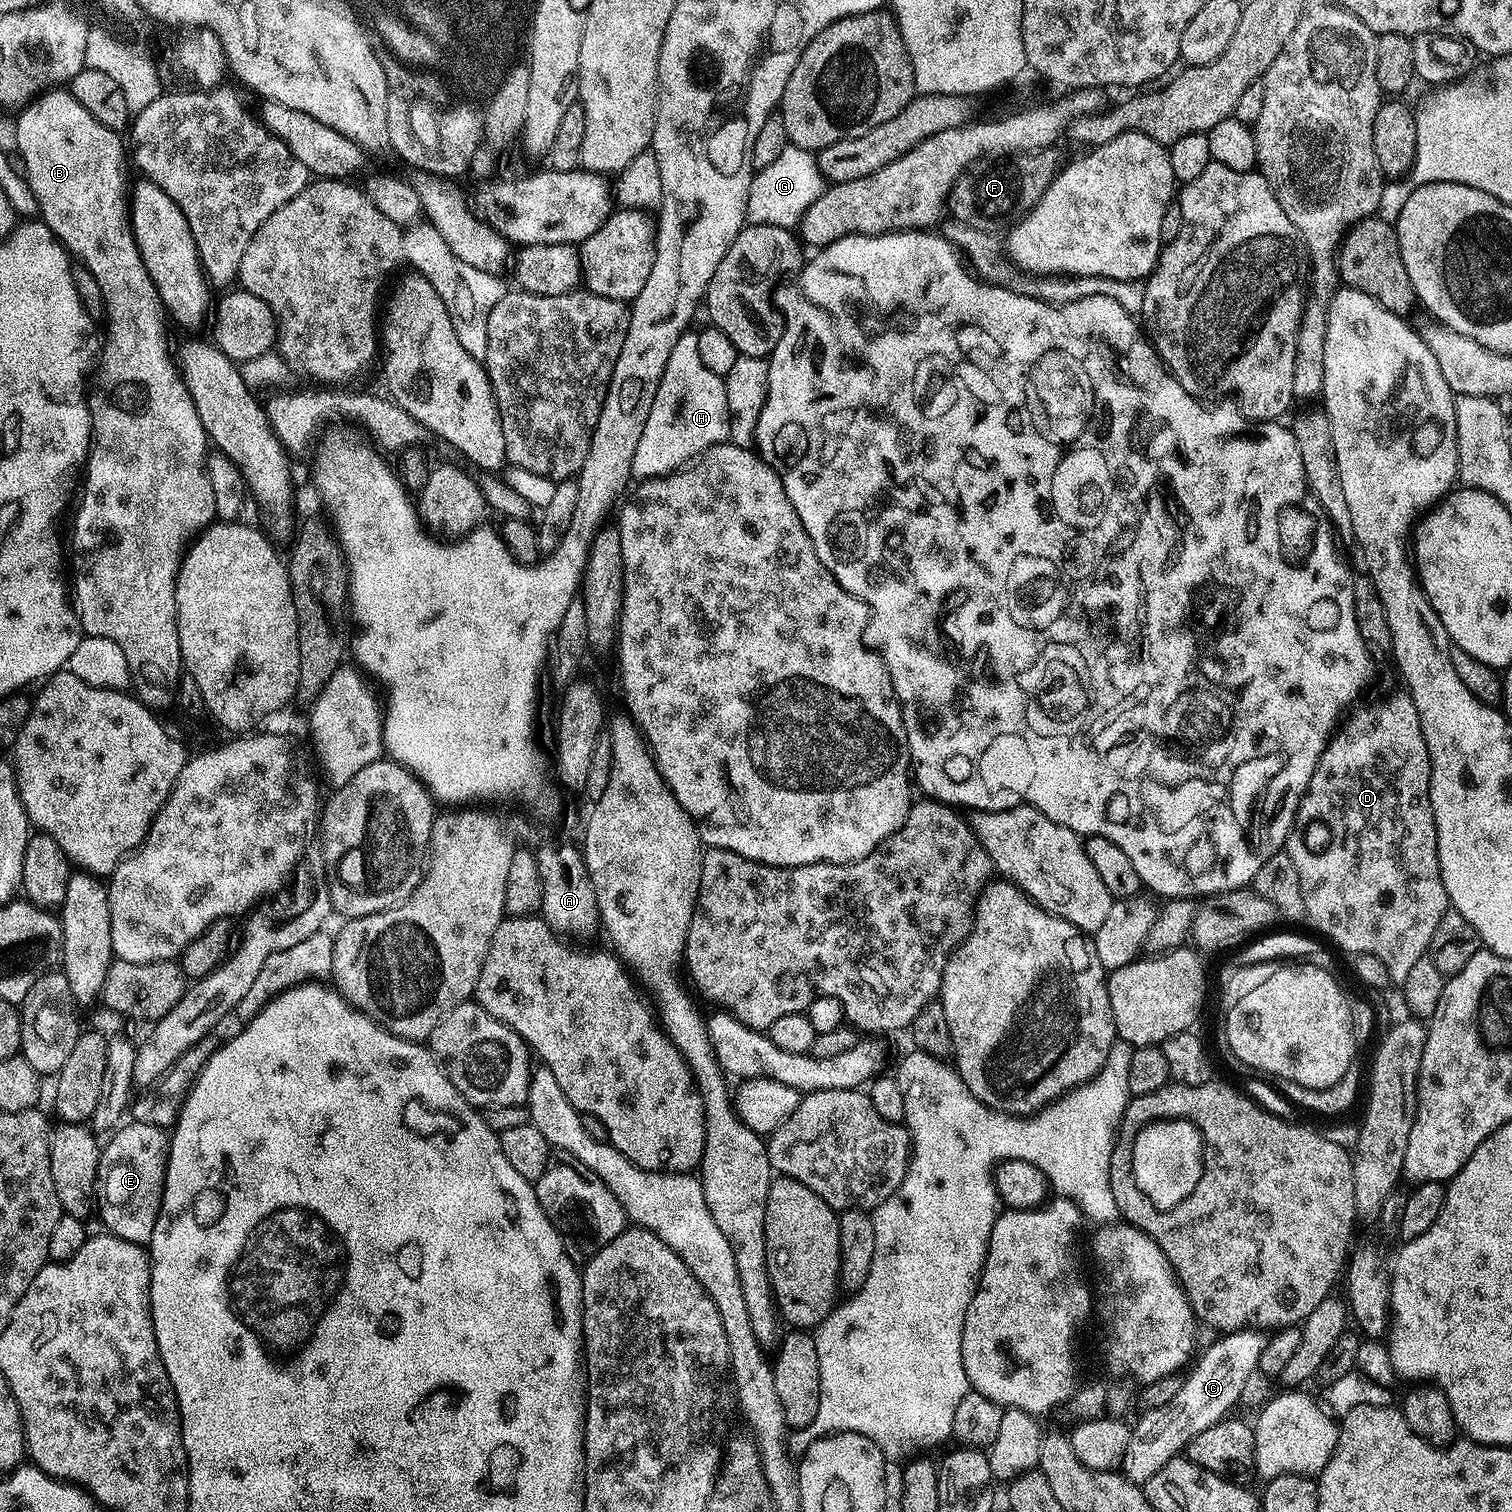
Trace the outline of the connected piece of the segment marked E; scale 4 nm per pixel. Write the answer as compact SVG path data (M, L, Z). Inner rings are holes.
M135 1122L125 1123L107 1137L98 1162L94 1193L94 1208L97 1213L100 1211L105 1233L141 1246L151 1245L162 1206L169 1143L165 1129Z

